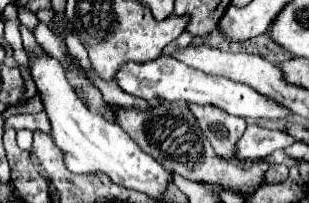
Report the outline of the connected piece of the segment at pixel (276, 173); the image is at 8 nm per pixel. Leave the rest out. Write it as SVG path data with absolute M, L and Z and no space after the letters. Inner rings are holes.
M284 164L270 166L265 175L265 181L269 184L277 184L285 181L289 174L289 168Z

